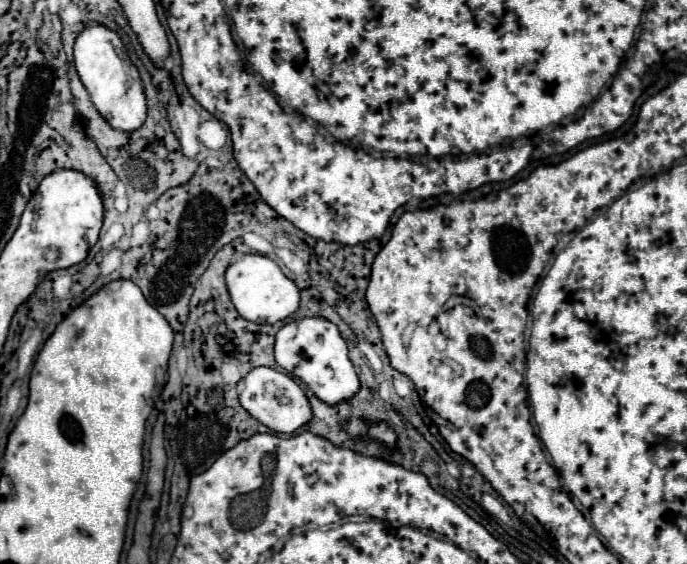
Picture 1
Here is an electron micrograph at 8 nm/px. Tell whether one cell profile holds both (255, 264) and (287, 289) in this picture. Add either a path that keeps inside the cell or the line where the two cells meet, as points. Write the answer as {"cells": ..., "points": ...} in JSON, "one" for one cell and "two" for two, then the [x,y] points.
{"cells":"one","points":[[271,278]]}

